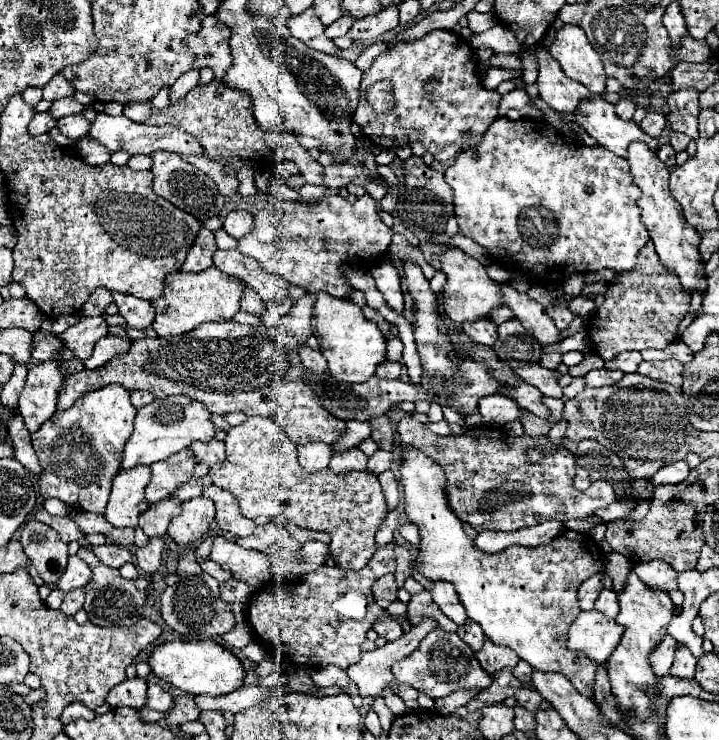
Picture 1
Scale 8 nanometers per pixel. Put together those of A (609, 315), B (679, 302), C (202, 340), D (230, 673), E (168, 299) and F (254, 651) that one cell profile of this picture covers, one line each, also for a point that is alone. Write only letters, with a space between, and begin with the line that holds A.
A B
C
D
E
F

